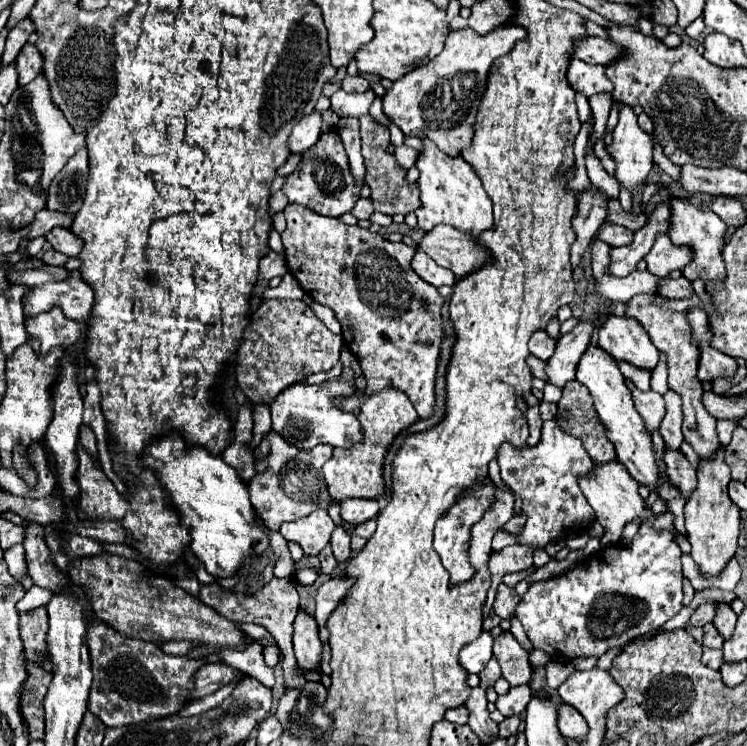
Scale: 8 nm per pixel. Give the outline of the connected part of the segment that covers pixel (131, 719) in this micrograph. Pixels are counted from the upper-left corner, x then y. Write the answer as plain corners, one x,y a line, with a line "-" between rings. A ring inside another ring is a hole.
96,615
94,627
90,627
90,657
94,687
90,687
88,711
106,727
136,725
176,715
186,703
190,703
194,671
206,663
204,657
190,659
186,655
166,655
156,643
126,639
112,627
106,627

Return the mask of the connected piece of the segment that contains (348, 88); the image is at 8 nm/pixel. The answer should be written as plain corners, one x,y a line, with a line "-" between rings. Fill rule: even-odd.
358,75
356,77
346,77
342,81
342,89
346,93
364,93
364,91
368,91
368,81
358,77

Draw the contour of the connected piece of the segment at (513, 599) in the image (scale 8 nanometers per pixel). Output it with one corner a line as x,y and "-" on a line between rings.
500,583
498,595
496,595
496,601
494,601
494,613
498,617
502,617
502,619
510,619
514,615
514,611
516,611
518,603
520,603
518,593
512,587

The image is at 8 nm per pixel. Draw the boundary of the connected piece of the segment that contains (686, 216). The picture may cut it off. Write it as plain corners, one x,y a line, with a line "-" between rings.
670,195
670,231
668,235
676,245
688,245
694,249
694,259
682,273
686,279
694,281
696,277
702,277
704,281
708,281
708,279
722,279
726,275
724,261
722,261
726,229
728,227
718,219
718,215
714,215
712,211
706,211
706,207
694,207
692,203
686,203

